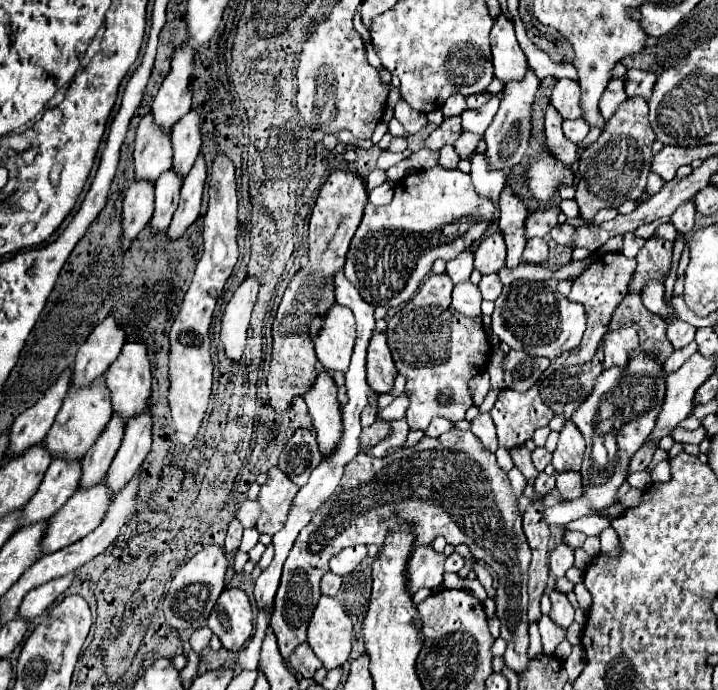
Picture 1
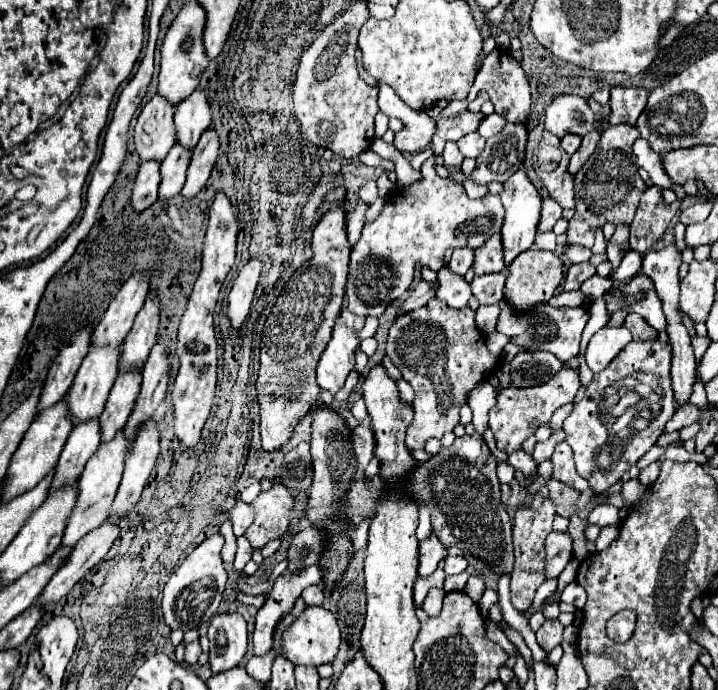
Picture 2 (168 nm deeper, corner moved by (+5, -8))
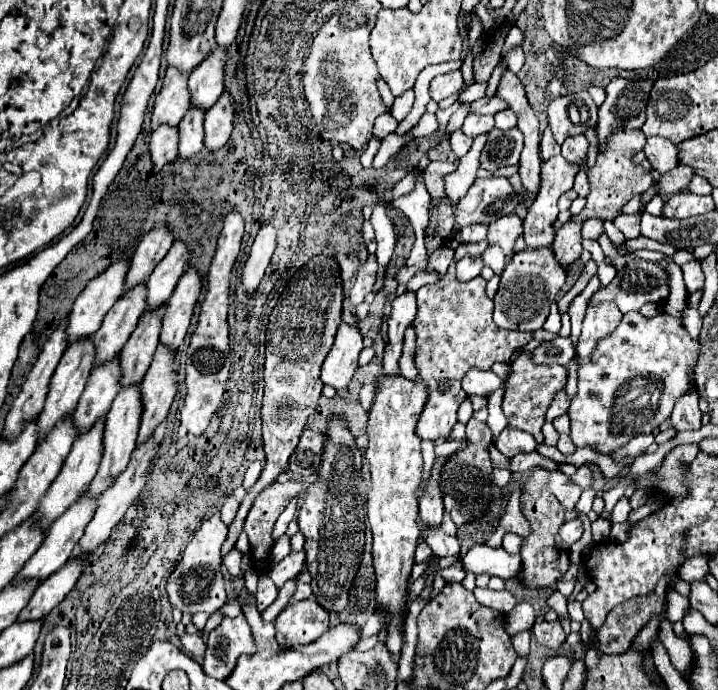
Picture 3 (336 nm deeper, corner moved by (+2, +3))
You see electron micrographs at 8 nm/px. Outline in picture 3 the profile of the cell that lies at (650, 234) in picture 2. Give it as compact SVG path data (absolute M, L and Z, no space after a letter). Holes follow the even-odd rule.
M679 164L677 168L673 168L671 172L661 174L661 178L657 180L657 188L659 188L659 196L671 196L677 194L681 190L687 190L689 182L693 178L693 170L689 166Z

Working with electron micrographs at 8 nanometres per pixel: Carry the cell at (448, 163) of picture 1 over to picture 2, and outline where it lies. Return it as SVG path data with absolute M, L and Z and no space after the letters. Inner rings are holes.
M446 143L446 147L444 147L444 151L442 151L442 159L444 159L444 163L452 169L452 167L460 167L462 165L462 161L464 161L464 155L458 151L458 147L456 147L456 143Z

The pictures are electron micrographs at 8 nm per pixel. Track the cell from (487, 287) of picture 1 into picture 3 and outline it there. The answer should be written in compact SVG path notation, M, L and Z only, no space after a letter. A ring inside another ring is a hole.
M489 246L489 248L483 252L481 258L483 258L485 266L489 266L495 274L501 274L501 272L505 270L507 260L505 260L505 254L501 252L501 248L497 248L497 246Z

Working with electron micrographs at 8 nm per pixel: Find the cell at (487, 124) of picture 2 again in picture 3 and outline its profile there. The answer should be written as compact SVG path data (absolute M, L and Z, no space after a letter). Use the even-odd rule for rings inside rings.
M511 108L501 110L501 112L495 114L495 126L497 126L499 130L509 130L509 128L513 128L515 124L517 124L517 116L515 116L515 112L513 112Z

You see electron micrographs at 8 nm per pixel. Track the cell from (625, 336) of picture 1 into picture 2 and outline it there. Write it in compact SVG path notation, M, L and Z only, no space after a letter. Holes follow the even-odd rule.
M624 325L618 327L602 327L600 331L596 331L586 347L586 365L598 373L602 371L628 343L632 341L630 331Z

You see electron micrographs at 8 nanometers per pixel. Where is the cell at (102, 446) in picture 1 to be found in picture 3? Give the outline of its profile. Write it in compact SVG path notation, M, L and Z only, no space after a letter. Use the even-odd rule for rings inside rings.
M161 312L157 316L143 316L121 350L121 386L141 384L149 364L153 362L153 354L159 346L159 330L161 330Z

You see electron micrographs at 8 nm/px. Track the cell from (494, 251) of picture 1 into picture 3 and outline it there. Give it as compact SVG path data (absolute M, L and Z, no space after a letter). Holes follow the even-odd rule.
M509 214L501 220L497 220L497 224L489 226L487 232L487 242L489 244L497 244L507 258L513 256L513 246L517 236L521 236L523 226L521 226L521 218L517 214Z

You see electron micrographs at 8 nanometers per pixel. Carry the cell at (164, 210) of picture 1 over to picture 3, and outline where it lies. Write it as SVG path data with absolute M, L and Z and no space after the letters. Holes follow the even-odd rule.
M191 108L181 120L179 128L179 158L191 158L203 148L203 112Z

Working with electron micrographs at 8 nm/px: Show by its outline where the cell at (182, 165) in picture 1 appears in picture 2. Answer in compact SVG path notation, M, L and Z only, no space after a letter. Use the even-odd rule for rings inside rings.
M198 87L192 95L188 95L182 103L176 105L174 123L176 123L178 141L184 147L194 149L200 135L210 127L210 119L212 119L212 111L206 93L202 87Z

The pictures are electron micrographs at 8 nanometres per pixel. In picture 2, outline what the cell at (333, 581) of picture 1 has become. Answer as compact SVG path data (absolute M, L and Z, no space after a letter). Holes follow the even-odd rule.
M310 585L306 587L306 591L302 591L302 599L306 605L322 605L324 591L320 585Z

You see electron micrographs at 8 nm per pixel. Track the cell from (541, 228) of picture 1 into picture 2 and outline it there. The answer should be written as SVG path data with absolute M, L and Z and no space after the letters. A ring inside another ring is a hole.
M544 199L544 205L542 205L542 217L540 217L540 223L538 223L538 231L552 231L554 223L562 217L562 207L554 201L554 199Z

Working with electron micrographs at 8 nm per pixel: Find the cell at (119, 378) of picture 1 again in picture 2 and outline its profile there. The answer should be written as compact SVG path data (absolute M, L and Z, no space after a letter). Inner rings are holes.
M148 295L144 307L136 315L134 327L130 329L130 333L126 335L126 339L122 343L120 371L130 369L130 367L140 369L144 365L144 361L148 359L148 353L150 353L152 345L156 343L158 323L160 323L158 299L154 299L154 295Z

